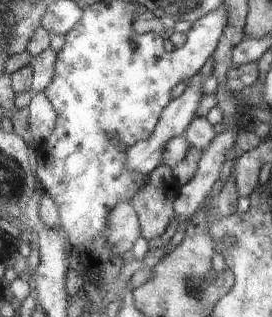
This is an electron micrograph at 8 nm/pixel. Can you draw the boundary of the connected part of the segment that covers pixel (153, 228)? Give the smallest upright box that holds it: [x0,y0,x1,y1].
[129,164,179,240]

